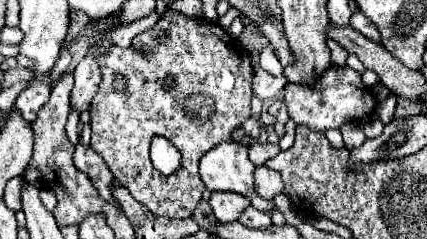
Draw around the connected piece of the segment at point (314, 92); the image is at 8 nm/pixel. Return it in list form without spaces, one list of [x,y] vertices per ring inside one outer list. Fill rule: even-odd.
[[[331,66],[317,82],[309,86],[289,82],[285,86],[285,102],[291,120],[299,126],[307,126],[313,132],[341,128],[347,122],[365,120],[377,108],[373,92],[361,82],[361,74],[357,74],[349,66]]]

